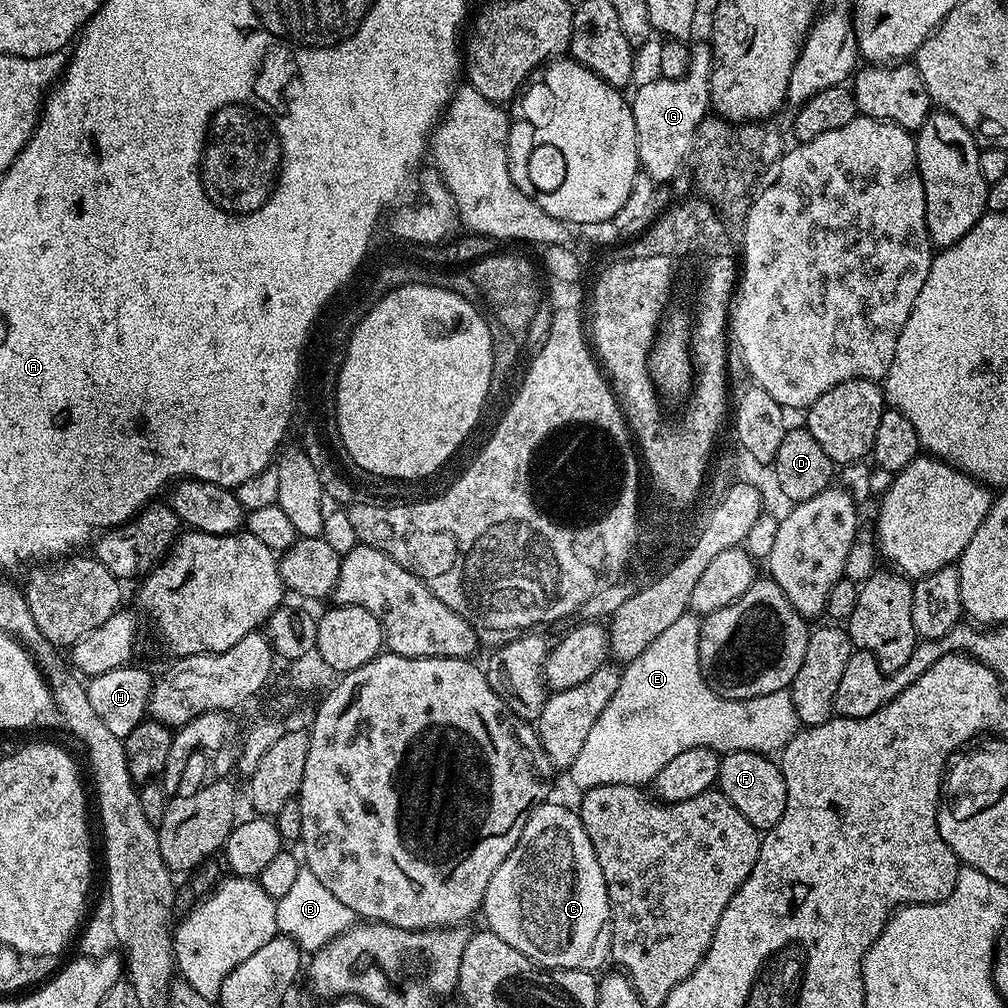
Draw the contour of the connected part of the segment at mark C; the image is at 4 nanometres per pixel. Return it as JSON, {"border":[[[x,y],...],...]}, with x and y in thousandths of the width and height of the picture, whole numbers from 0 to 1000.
{"border":[[[548,797],[535,798],[528,805],[518,823],[518,831],[514,831],[514,835],[510,839],[510,843],[506,843],[502,855],[498,855],[498,859],[494,859],[490,871],[486,871],[486,879],[482,879],[480,888],[478,909],[484,912],[483,920],[487,925],[494,927],[494,931],[498,931],[498,935],[510,938],[510,942],[517,944],[529,956],[534,956],[537,960],[564,960],[565,962],[590,965],[591,960],[597,959],[601,954],[604,955],[607,942],[607,912],[605,911],[605,891],[601,883],[601,871],[597,871],[597,859],[593,859],[593,851],[589,847],[589,839],[585,839],[585,831],[581,831],[581,823],[575,814],[574,805],[567,803],[566,806],[560,798]]]}

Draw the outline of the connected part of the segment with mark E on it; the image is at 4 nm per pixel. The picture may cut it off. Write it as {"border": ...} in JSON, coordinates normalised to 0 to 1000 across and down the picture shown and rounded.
{"border":[[[680,609],[677,613],[672,613],[659,628],[653,629],[653,633],[649,633],[649,637],[645,637],[645,641],[641,641],[633,653],[622,656],[615,668],[613,685],[609,685],[609,692],[605,692],[605,696],[601,696],[601,704],[593,708],[593,716],[589,716],[577,745],[567,757],[565,769],[575,784],[598,778],[642,779],[642,774],[643,777],[650,775],[653,764],[657,764],[661,756],[668,754],[672,748],[677,748],[677,744],[686,742],[706,742],[711,748],[770,748],[794,727],[796,719],[782,683],[768,685],[768,688],[752,688],[752,692],[743,694],[721,694],[698,676],[692,653],[694,620],[695,616],[689,610]]]}

